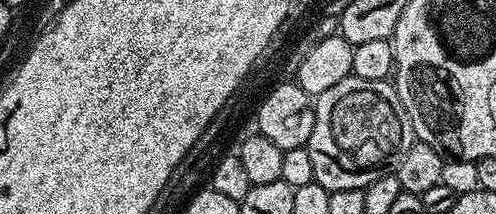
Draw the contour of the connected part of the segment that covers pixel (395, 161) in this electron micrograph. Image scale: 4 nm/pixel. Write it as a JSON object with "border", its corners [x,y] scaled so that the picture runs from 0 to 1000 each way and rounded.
{"border":[[[706,355],[692,388],[645,435],[631,500],[635,593],[627,593],[627,650],[619,682],[627,724],[627,766],[635,776],[631,836],[641,846],[665,902],[740,879],[756,836],[782,808],[798,808],[813,724],[829,706],[837,654],[829,556],[804,463],[798,411],[784,379],[750,379]]]}

